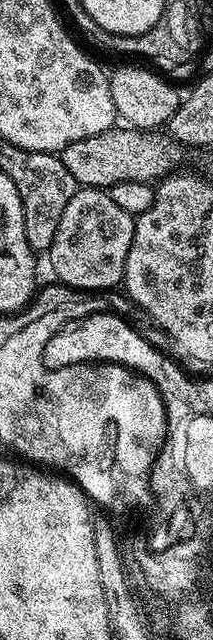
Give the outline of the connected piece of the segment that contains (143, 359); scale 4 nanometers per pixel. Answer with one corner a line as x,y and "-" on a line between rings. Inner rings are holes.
116,313
90,314
67,322
45,345
43,364
49,369
60,369
84,363
110,363
143,373
149,369
149,342
128,321

